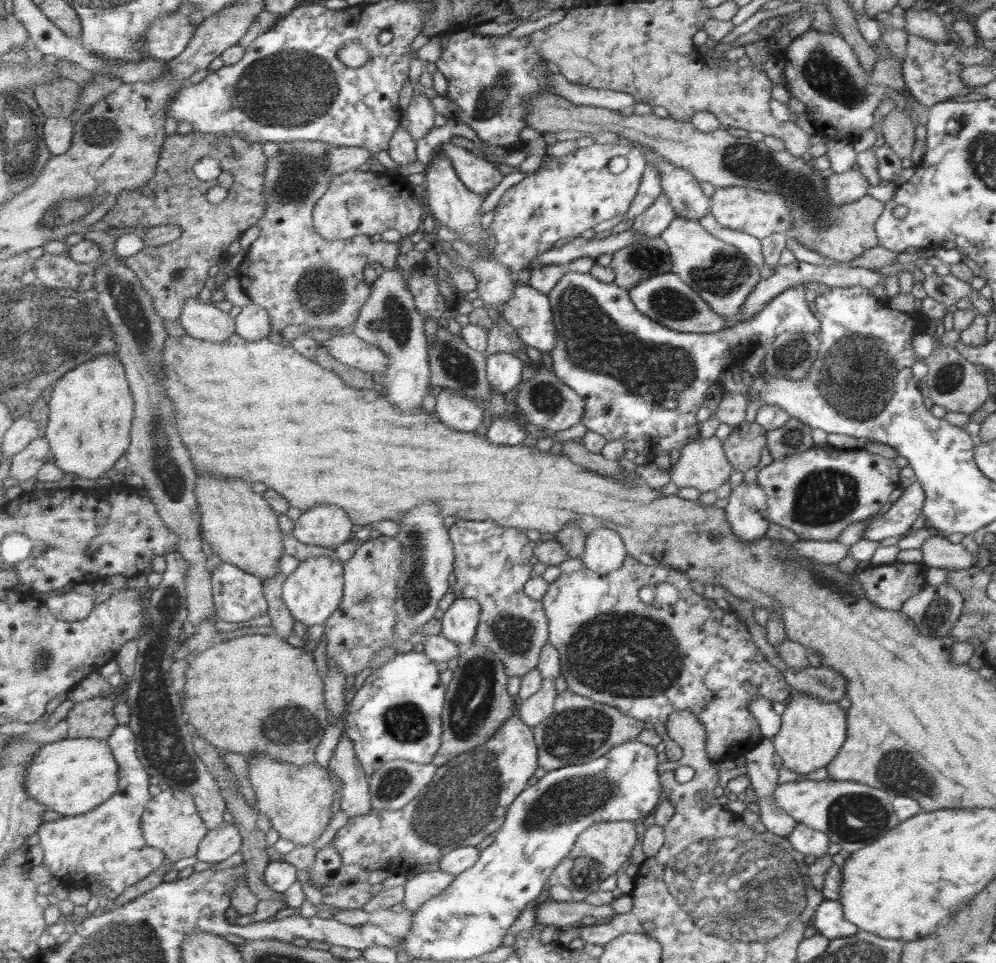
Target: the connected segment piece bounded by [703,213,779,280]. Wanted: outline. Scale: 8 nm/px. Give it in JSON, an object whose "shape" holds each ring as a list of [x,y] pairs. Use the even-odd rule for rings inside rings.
{"shape":[[[710,213],[703,219],[703,226],[711,232],[715,238],[726,242],[726,244],[734,246],[739,252],[748,258],[752,263],[755,263],[760,276],[763,279],[770,278],[779,264],[776,267],[770,267],[770,264],[764,261],[764,256],[761,252],[761,241],[750,234],[741,231],[732,231],[728,228],[723,228],[720,224],[710,217]]]}

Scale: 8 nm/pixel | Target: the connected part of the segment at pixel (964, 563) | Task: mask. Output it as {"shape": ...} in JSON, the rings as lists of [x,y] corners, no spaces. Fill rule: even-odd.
{"shape":[[[938,534],[927,538],[921,546],[923,564],[949,570],[964,570],[977,566],[977,556],[972,555],[962,543],[950,542],[946,536]]]}

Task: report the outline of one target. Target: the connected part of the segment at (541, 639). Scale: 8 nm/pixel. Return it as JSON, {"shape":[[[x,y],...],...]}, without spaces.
{"shape":[[[460,518],[449,530],[457,554],[457,598],[476,598],[483,606],[475,643],[493,650],[505,662],[510,676],[531,673],[541,663],[544,646],[551,642],[547,607],[527,593],[527,584],[533,579],[535,552],[542,540],[530,540],[526,530],[492,520],[474,522]]]}

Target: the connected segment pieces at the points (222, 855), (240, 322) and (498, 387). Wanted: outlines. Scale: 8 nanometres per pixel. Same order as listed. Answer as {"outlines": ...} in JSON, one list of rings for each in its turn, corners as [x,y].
{"outlines":[[[[226,822],[220,828],[211,830],[207,838],[202,841],[197,858],[209,864],[218,864],[242,852],[243,844],[243,835],[236,824]]],[[[255,300],[236,317],[239,334],[251,342],[259,342],[268,338],[275,330],[275,324],[268,309],[260,306]]],[[[512,352],[496,353],[488,356],[488,378],[493,390],[508,394],[522,384],[522,372],[526,364]]]]}

